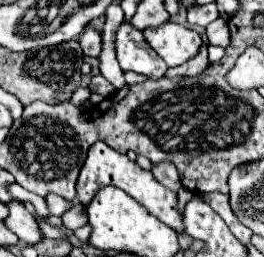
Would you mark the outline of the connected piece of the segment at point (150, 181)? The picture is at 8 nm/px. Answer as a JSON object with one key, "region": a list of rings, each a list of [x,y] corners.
{"region":[[[96,142],[90,150],[88,150],[88,158],[80,170],[78,182],[76,182],[76,192],[78,192],[78,200],[80,204],[88,204],[92,202],[92,196],[104,188],[104,186],[116,186],[120,190],[124,190],[126,194],[130,194],[134,200],[138,200],[150,214],[154,214],[158,220],[162,220],[164,224],[168,224],[172,230],[176,230],[178,234],[184,232],[184,224],[182,224],[182,214],[178,212],[178,194],[174,190],[168,190],[166,186],[162,186],[152,172],[142,170],[136,162],[128,160],[128,156],[112,150],[108,144],[104,142]]]}

